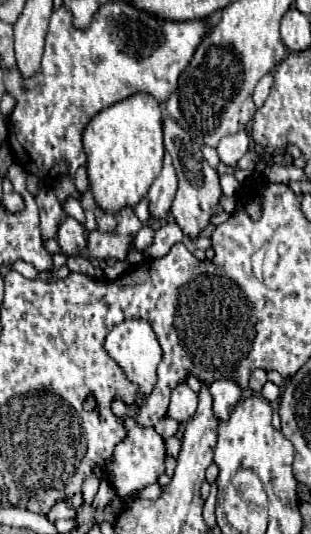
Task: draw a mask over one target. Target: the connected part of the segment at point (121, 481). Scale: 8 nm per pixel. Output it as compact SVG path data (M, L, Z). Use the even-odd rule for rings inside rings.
M115 400L113 402L113 412L115 412L115 416L119 416L123 420L123 424L127 428L127 438L115 448L111 460L107 462L105 474L107 474L109 482L113 484L113 488L117 490L117 494L121 498L127 498L127 496L135 494L137 490L141 490L149 484L155 484L157 476L165 472L165 466L163 466L165 444L163 444L163 438L155 432L155 428L141 428L133 420L133 410L125 402Z

